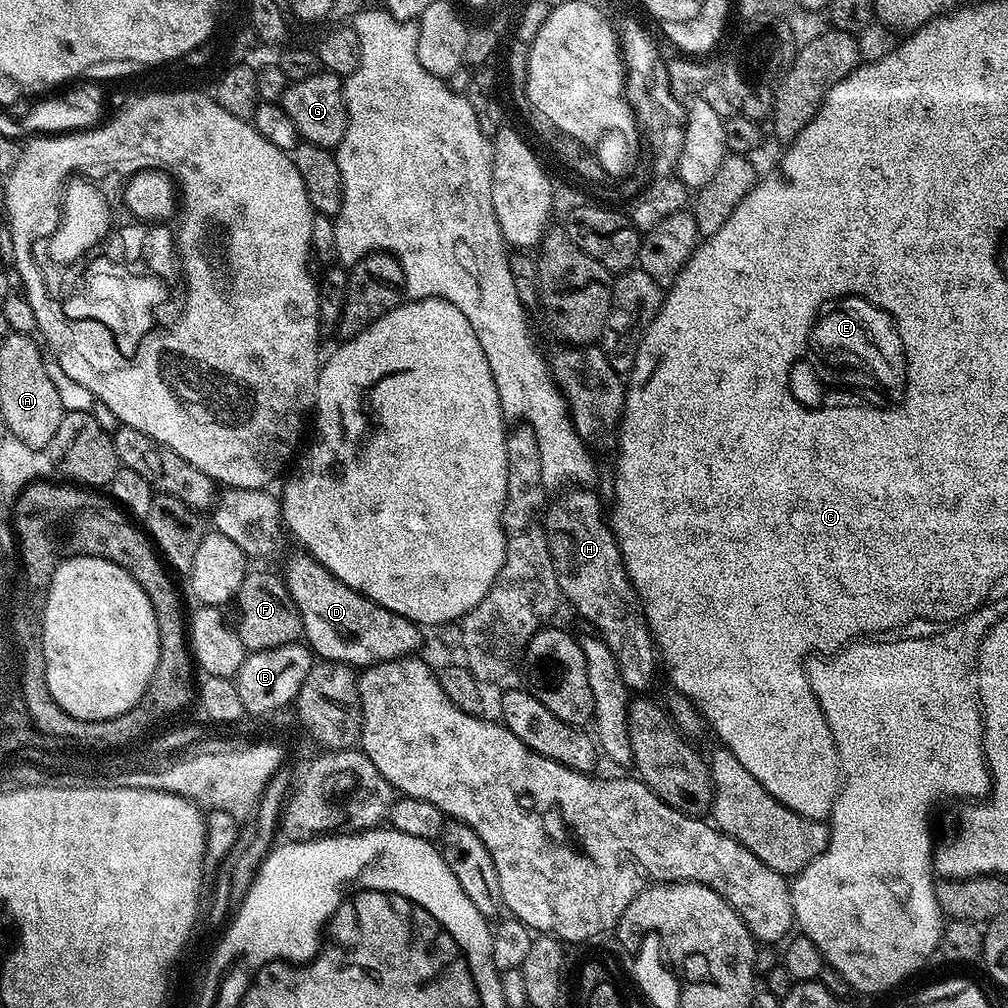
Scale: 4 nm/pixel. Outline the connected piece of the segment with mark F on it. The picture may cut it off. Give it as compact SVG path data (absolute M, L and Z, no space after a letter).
M249 571L236 594L234 604L240 607L240 621L235 622L234 629L248 652L295 644L301 639L304 627L298 606L294 606L294 598L290 598L283 579L277 573L276 576L272 572Z

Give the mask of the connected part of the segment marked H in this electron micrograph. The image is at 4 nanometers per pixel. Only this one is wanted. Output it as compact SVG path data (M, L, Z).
M580 486L568 490L561 500L553 499L544 514L544 529L548 535L548 549L552 555L552 569L556 571L560 595L572 603L572 608L588 624L593 624L595 635L603 640L614 654L620 667L622 682L636 694L644 694L652 684L652 671L658 668L658 652L654 647L652 633L648 630L648 620L644 617L644 607L624 569L624 559L616 545L616 536L609 521L600 517L600 500L587 487Z

